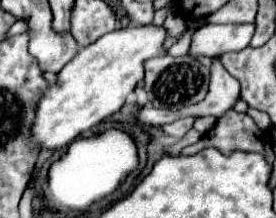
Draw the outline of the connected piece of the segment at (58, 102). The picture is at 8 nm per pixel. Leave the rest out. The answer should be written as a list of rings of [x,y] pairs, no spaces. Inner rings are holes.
[[[129,25],[129,27],[117,29],[117,31],[109,33],[109,35],[103,35],[101,39],[91,43],[89,47],[83,47],[59,71],[57,83],[49,85],[49,89],[41,97],[41,103],[37,105],[37,117],[35,117],[35,123],[33,123],[33,141],[39,143],[41,149],[59,149],[59,147],[69,145],[83,131],[91,129],[93,125],[99,125],[109,115],[117,113],[123,107],[123,103],[127,101],[129,93],[133,93],[137,83],[143,79],[143,75],[145,75],[145,67],[143,67],[145,61],[163,55],[165,39],[167,39],[165,27],[157,27],[157,25],[141,25],[141,27]]]

